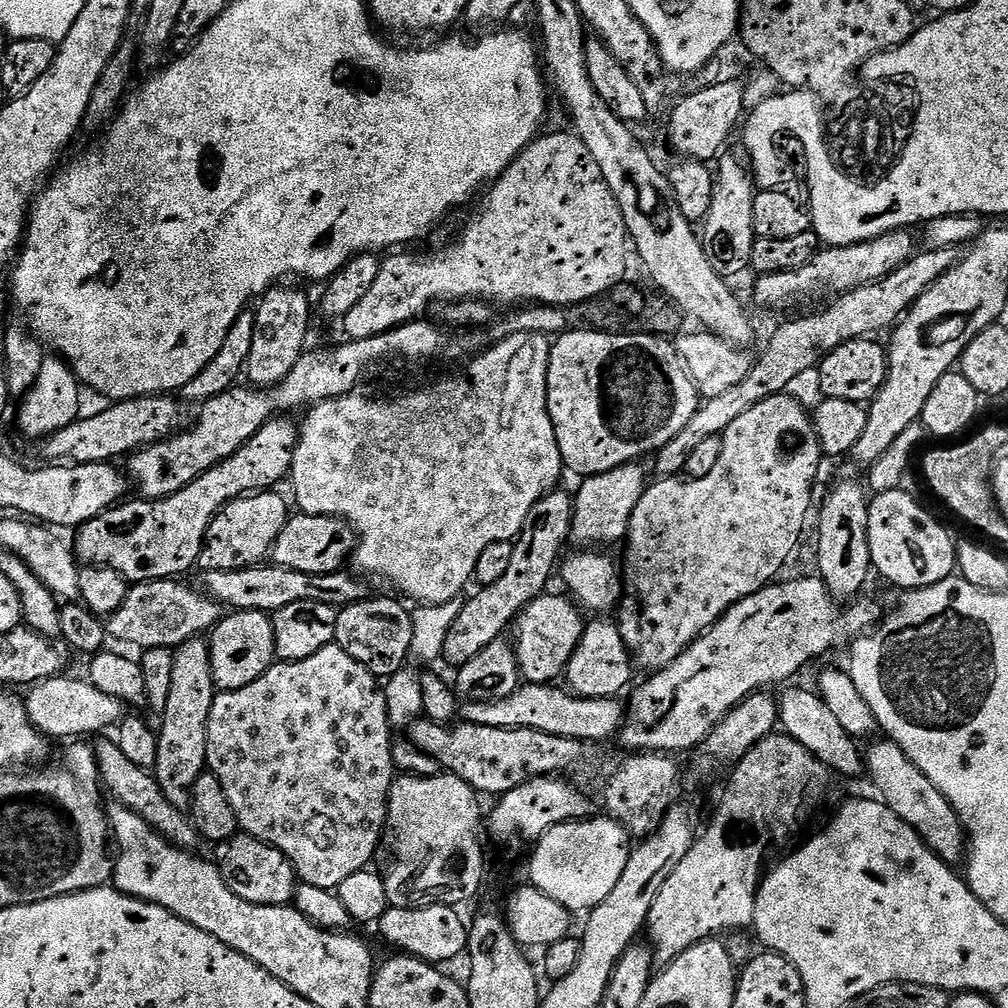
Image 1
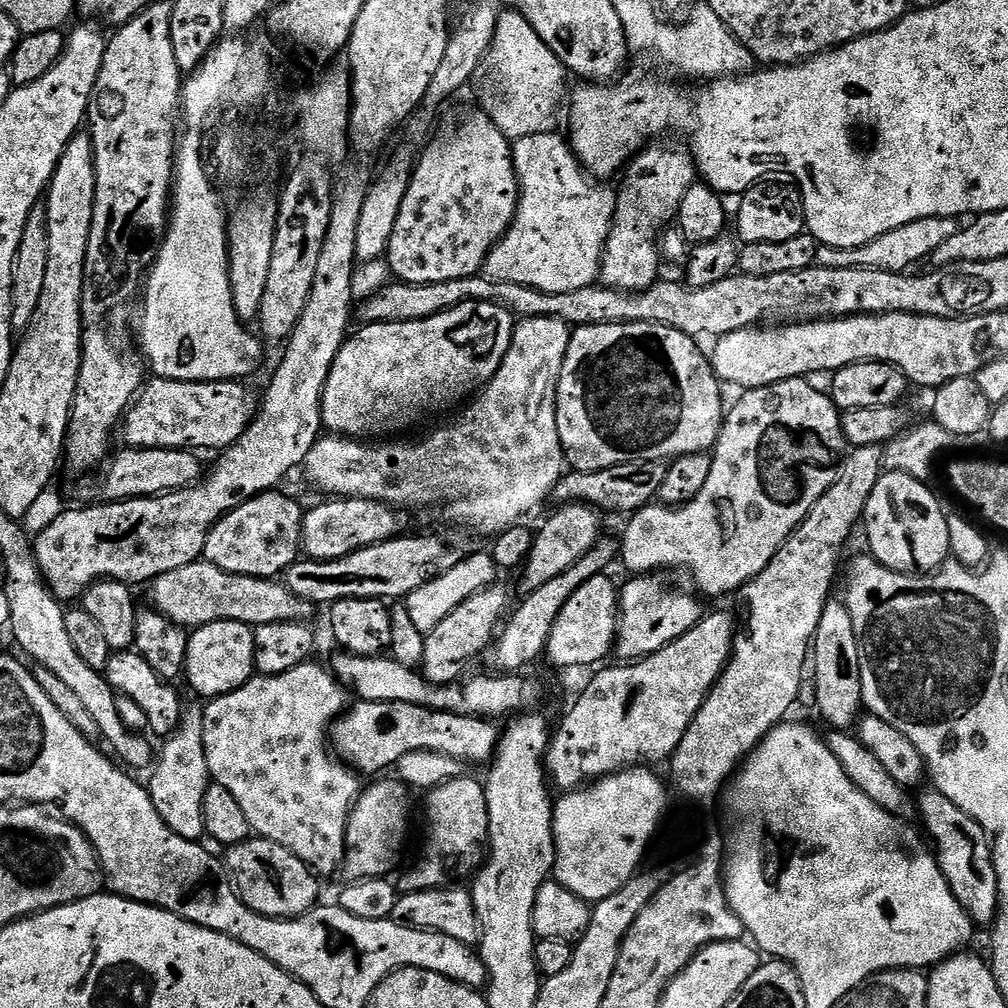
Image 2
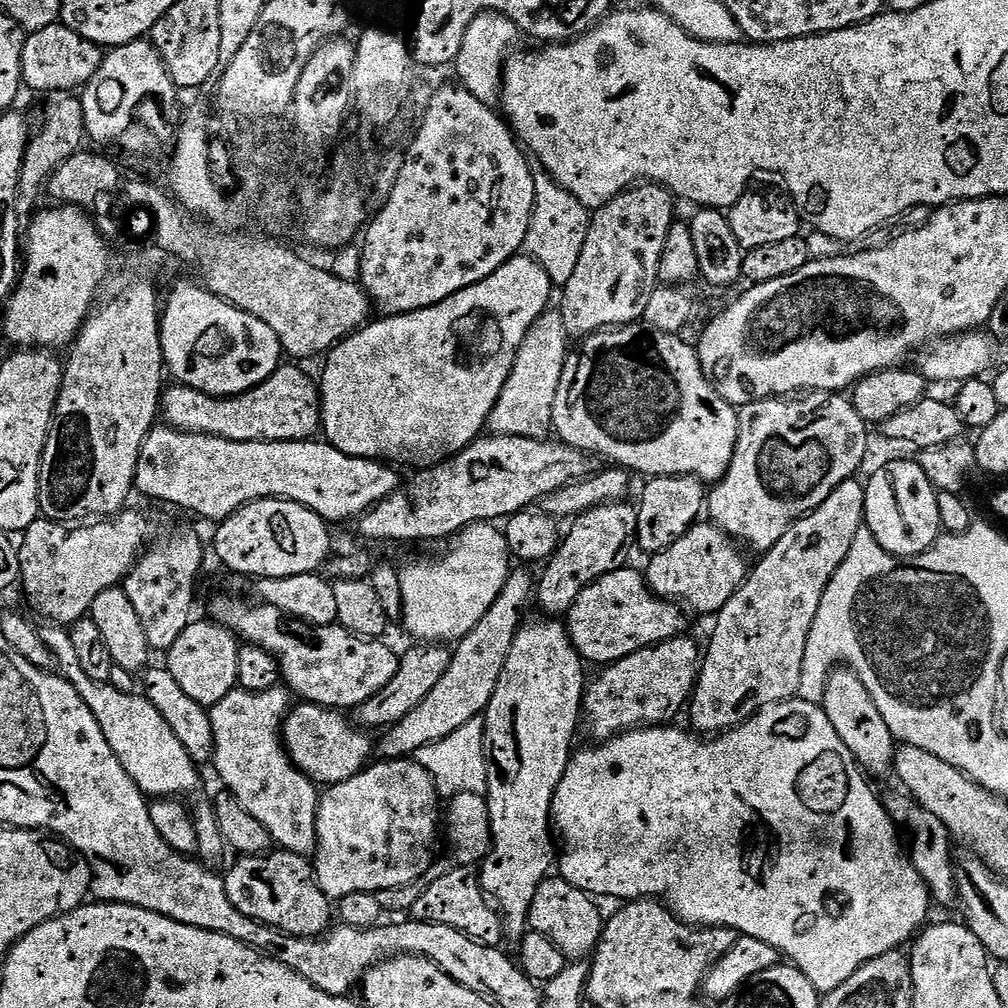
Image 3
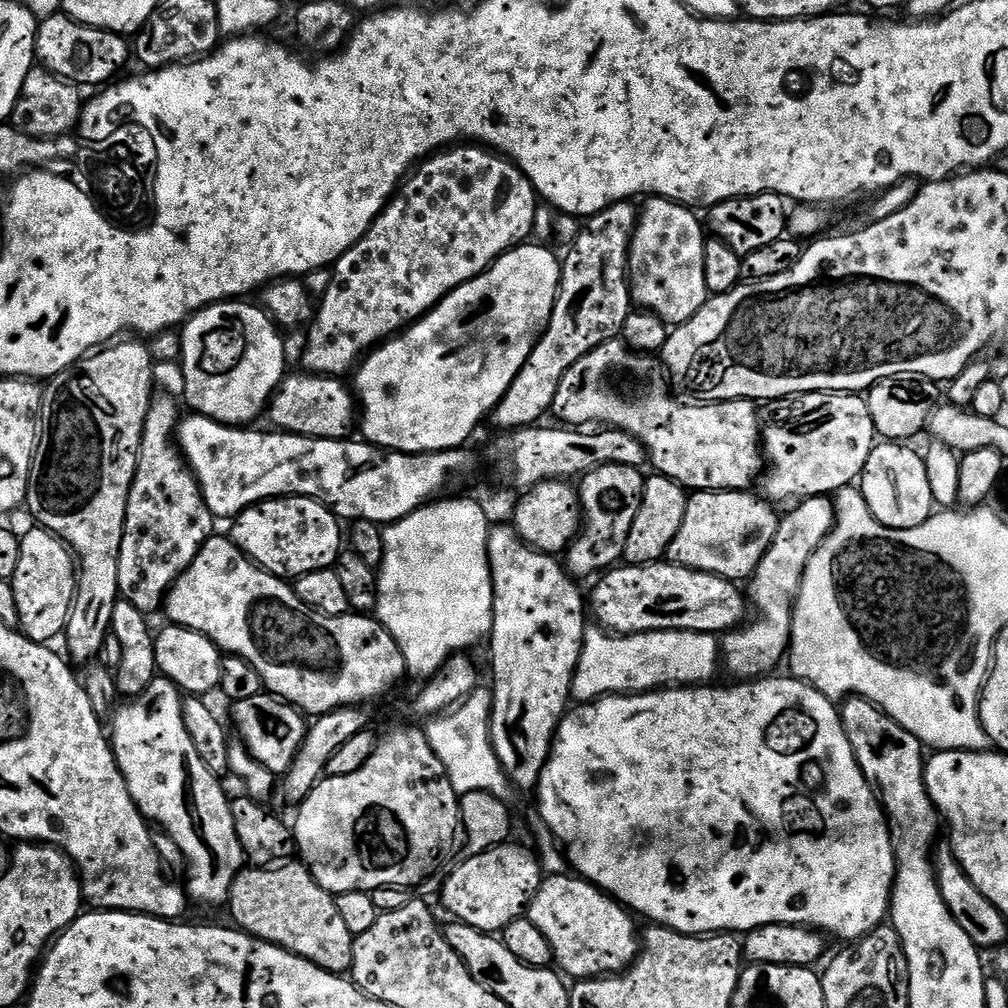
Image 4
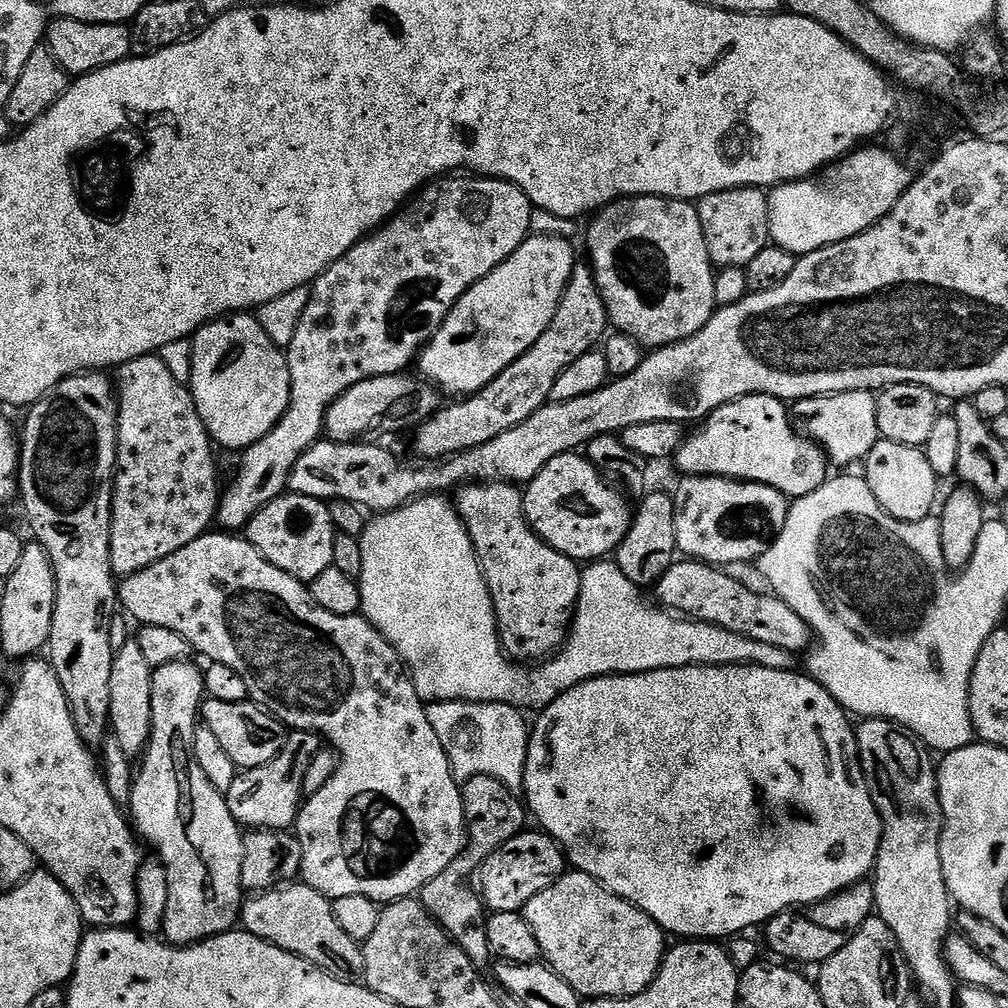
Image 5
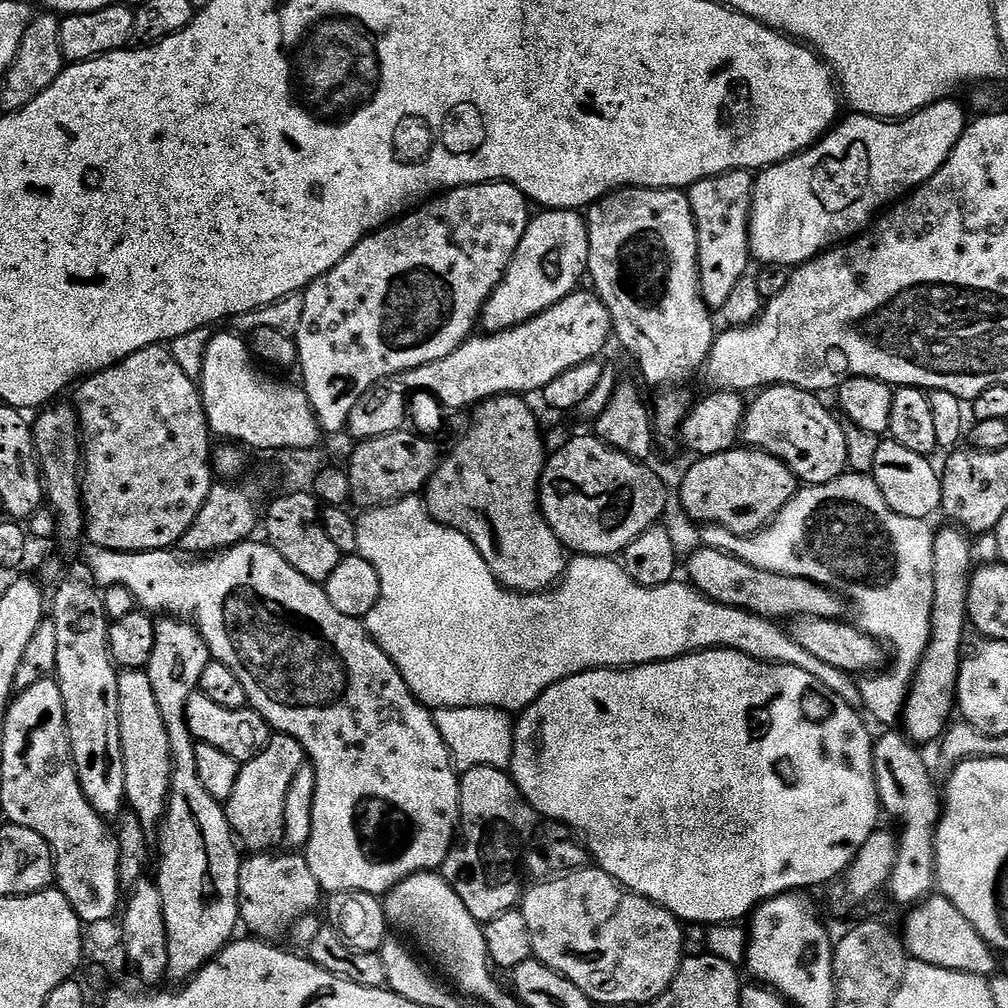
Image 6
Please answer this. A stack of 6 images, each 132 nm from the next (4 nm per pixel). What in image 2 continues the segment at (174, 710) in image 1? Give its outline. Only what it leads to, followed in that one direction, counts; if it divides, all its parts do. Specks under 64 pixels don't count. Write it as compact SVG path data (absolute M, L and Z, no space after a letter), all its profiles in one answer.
M185 703L180 713L180 727L171 732L161 744L164 745L155 753L154 763L146 779L154 810L158 810L158 818L162 818L162 822L166 822L166 826L170 826L178 838L203 841L206 833L202 802L206 800L206 790L212 780L204 745L204 708Z

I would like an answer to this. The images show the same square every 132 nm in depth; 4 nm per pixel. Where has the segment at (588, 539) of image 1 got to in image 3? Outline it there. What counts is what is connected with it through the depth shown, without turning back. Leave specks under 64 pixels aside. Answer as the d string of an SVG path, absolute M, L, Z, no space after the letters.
M516 567L509 571L498 598L494 598L490 610L482 614L478 626L474 626L474 630L470 630L470 634L463 636L455 645L450 666L446 674L442 674L438 686L434 686L434 690L430 690L430 694L426 694L421 704L410 710L402 722L381 735L384 737L378 740L374 748L377 757L384 760L415 757L422 746L430 746L446 738L446 734L454 734L454 730L466 726L466 722L474 717L484 715L490 698L494 698L494 686L498 686L498 678L502 678L502 666L506 666L510 646L514 646L514 638L525 619L524 607L534 600L534 576L528 573L531 571L527 567Z

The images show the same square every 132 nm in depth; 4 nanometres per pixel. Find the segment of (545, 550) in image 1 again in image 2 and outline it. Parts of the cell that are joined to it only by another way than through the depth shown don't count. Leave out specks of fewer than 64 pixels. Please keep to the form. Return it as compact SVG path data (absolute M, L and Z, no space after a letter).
M493 582L482 591L466 598L466 602L462 602L462 606L458 606L450 614L446 614L446 618L442 618L442 622L438 622L438 626L434 626L434 630L424 637L426 642L426 654L422 665L424 679L433 686L452 683L455 685L465 675L463 672L483 652L485 655L489 651L509 608L507 590L500 585L500 582Z

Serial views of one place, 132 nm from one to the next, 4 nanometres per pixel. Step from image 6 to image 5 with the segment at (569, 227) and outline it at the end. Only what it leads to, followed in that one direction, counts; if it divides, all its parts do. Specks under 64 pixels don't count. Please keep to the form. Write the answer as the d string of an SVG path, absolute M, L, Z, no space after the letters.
M529 235L524 244L518 246L510 258L506 258L506 262L502 262L489 276L466 290L466 294L462 294L462 298L450 310L446 322L442 322L440 329L424 345L418 357L420 372L424 375L421 377L441 393L449 392L452 398L467 398L482 390L517 358L529 352L550 326L578 260L570 241L560 236L536 235Z

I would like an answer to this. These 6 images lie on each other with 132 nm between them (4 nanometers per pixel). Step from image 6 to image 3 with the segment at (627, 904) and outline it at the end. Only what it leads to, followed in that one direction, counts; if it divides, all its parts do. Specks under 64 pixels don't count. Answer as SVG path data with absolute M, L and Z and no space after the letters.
M563 878L543 880L528 911L527 927L538 934L546 934L546 938L550 938L550 942L554 942L558 950L562 950L565 961L583 961L595 953L606 923L605 917L600 917L595 903L597 904L597 901L589 893L575 888Z

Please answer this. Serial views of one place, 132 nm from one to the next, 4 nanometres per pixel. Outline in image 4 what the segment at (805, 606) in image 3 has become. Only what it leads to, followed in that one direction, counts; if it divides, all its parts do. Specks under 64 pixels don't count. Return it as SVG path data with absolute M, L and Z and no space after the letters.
M814 496L805 499L792 513L781 519L768 553L750 577L752 585L746 596L756 607L756 621L741 626L725 635L722 640L722 664L737 681L751 682L767 677L780 663L785 663L792 643L792 610L796 595L810 558L828 537L834 523L834 504L831 499Z

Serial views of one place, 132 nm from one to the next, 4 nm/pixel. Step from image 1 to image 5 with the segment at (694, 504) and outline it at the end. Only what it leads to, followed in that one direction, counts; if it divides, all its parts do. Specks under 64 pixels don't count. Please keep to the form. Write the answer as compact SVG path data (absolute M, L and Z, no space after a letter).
M836 392L832 396L811 396L809 400L795 401L790 412L798 421L799 431L813 444L819 444L833 465L859 465L867 461L870 450L881 439L876 396L872 392Z

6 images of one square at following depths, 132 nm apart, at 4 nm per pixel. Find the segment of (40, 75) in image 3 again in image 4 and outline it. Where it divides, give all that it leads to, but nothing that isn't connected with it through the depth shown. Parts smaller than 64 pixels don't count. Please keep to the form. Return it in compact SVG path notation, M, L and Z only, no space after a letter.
M67 14L46 16L39 21L36 29L36 60L39 67L47 68L70 84L104 86L119 77L116 75L127 66L128 56L130 60L130 44L124 40L127 39L121 33L91 28Z

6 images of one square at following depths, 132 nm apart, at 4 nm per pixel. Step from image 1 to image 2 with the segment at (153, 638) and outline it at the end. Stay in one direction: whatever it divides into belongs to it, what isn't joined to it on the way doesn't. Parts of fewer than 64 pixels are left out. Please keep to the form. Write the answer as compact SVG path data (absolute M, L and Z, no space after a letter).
M203 558L156 577L151 581L150 588L151 607L185 630L195 630L219 620L233 620L253 626L287 620L304 622L314 612L313 604L298 598L283 582L230 574L226 570L218 570L218 566L209 564Z

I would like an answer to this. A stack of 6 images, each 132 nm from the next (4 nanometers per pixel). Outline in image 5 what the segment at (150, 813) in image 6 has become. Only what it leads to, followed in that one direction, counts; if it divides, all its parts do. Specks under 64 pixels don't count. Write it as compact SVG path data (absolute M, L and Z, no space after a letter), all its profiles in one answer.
M130 638L122 650L118 650L112 657L110 666L110 732L118 738L118 746L129 758L140 758L144 749L148 747L148 739L152 733L152 673L154 669L150 662L146 662L142 654L139 639Z

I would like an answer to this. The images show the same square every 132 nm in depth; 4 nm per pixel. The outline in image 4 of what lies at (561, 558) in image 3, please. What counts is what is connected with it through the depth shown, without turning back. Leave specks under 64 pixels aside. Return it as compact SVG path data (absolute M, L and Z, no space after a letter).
M611 464L586 473L579 481L582 527L566 553L569 576L584 582L587 576L603 574L623 561L626 538L630 538L630 526L634 526L634 518L638 518L638 506L642 506L645 479L641 469Z

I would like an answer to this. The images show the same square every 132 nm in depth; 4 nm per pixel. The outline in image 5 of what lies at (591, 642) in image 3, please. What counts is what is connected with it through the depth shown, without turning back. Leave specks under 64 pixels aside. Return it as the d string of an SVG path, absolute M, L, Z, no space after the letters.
M691 558L681 559L666 570L664 577L654 586L654 593L661 605L684 618L701 620L730 630L734 634L744 635L754 642L766 643L793 654L804 654L813 647L812 628L786 601L767 591L755 592L747 588L740 580L731 576L731 571L703 563Z

